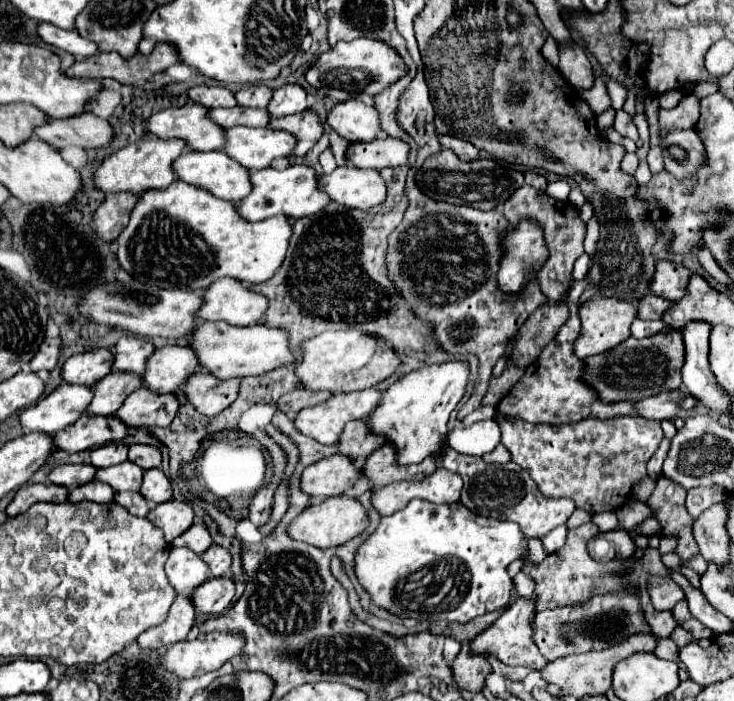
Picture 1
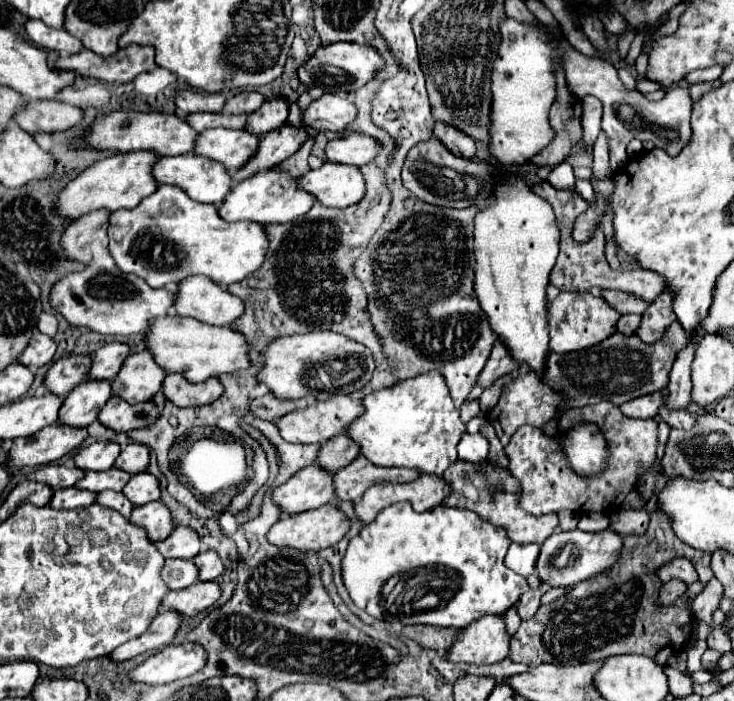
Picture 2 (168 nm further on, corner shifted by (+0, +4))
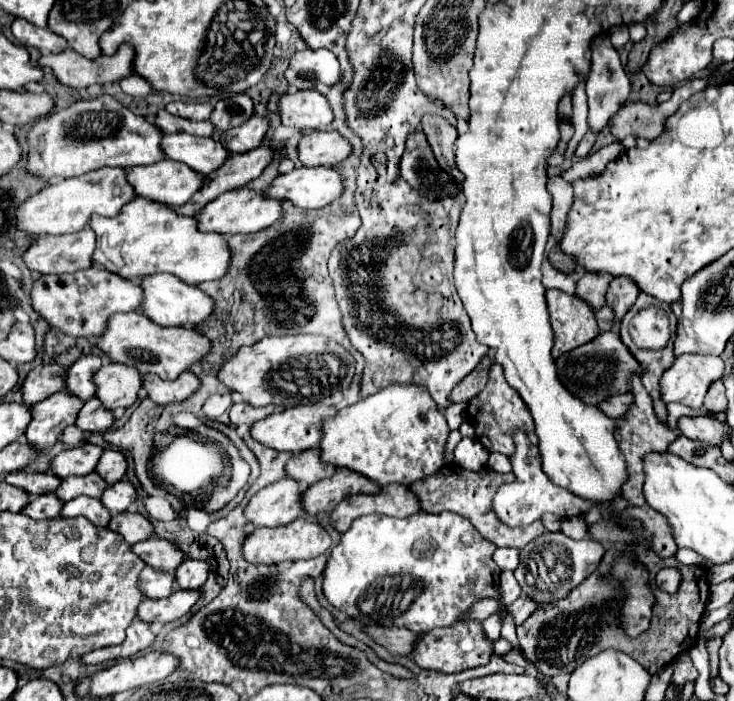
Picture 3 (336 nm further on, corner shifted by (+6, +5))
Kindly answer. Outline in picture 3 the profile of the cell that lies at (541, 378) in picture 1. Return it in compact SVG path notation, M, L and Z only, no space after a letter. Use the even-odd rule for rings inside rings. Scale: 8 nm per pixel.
M497 363L491 365L487 387L469 401L465 413L467 413L469 423L475 427L475 435L479 439L479 443L489 453L491 451L499 451L499 453L511 457L511 453L515 451L515 443L513 443L513 437L511 437L513 431L515 429L523 429L525 433L533 431L533 417L527 411L527 405L523 403L523 399L519 397L519 393L505 381L503 369Z

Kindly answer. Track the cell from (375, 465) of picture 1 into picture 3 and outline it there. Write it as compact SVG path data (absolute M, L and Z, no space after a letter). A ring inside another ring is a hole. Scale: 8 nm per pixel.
M337 469L337 473L329 479L317 481L315 485L307 487L301 493L301 507L303 513L315 517L319 513L331 513L339 501L351 497L351 495L375 495L381 489L377 485L371 485L365 477L359 477L359 473L351 473L347 469Z

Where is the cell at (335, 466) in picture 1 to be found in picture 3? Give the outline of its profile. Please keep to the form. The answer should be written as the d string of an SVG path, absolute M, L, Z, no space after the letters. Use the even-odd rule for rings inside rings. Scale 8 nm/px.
M279 479L257 495L245 507L247 523L255 527L283 527L295 521L303 511L299 505L301 489L293 479Z

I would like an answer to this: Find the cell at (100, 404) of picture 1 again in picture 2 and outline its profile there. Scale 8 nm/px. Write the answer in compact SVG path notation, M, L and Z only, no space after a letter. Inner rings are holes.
M85 380L81 386L77 386L63 402L59 410L59 422L83 428L97 420L97 414L101 412L101 406L111 398L111 384L109 382L93 382Z

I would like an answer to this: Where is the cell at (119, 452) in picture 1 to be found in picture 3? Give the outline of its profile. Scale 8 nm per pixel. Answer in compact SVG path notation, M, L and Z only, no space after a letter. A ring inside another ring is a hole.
M89 443L61 451L57 457L51 459L49 471L61 479L71 475L89 475L95 469L101 453L103 453L101 447Z

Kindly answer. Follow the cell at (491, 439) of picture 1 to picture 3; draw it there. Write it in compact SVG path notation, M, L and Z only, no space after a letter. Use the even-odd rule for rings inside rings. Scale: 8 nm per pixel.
M461 439L455 447L455 463L469 471L479 471L487 465L487 449L477 439Z

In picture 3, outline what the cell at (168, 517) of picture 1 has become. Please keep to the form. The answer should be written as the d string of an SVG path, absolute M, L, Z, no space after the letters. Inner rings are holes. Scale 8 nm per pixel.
M129 511L117 513L117 515L111 517L111 521L109 521L107 527L111 531L123 535L123 539L129 545L145 541L145 539L149 539L153 535L153 525L141 513L129 513Z

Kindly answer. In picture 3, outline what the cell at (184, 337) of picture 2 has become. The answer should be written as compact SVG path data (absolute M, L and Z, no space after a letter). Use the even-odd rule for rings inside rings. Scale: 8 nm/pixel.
M113 313L107 319L107 329L97 337L95 343L113 363L135 367L141 375L155 373L161 379L177 379L189 365L199 363L209 353L211 343L193 327L161 327L149 321L143 313Z

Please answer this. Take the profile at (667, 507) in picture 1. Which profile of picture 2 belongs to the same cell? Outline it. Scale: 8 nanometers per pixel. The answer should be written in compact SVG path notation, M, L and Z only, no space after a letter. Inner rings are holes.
M659 504L649 516L649 530L643 536L627 536L619 560L607 572L577 584L569 594L561 596L549 606L541 606L531 620L521 622L517 634L511 638L509 658L513 662L523 662L531 668L543 662L565 666L565 640L569 640L569 662L605 660L615 654L643 654L665 666L667 658L681 650L683 642L693 634L689 626L691 612L685 608L685 600L695 598L713 578L709 568L711 554L685 546L685 542L673 534L671 518L659 508ZM675 556L683 556L693 562L695 570L699 572L699 584L691 584L689 592L675 602L679 610L659 608L655 606L655 598L661 580L657 578L655 570Z

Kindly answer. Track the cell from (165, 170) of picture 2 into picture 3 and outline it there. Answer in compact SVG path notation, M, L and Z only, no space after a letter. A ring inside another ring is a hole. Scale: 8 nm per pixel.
M161 159L153 165L131 167L127 183L135 189L137 197L175 209L185 205L201 189L203 177L179 161Z

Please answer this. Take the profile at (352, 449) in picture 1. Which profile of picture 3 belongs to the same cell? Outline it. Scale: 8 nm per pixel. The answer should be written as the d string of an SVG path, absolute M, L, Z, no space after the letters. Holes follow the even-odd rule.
M309 449L295 453L291 461L285 465L285 477L295 479L301 487L309 487L325 477L331 477L335 473L335 467L323 465L319 461L319 449Z

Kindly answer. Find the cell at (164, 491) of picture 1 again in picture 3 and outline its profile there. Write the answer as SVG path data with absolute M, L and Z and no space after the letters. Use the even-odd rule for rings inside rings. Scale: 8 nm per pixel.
M119 481L115 485L107 485L101 501L103 501L103 507L109 509L111 515L123 513L135 501L135 487L129 481Z

